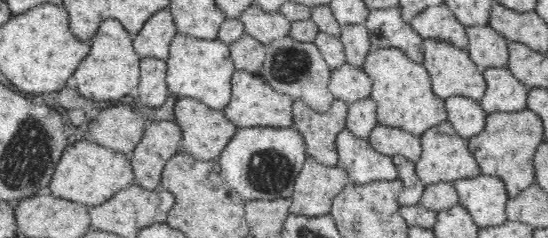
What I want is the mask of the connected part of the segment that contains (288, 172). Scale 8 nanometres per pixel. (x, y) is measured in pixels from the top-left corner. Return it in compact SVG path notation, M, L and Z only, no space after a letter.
M293 126L283 129L241 127L236 128L235 135L223 147L217 161L229 190L247 203L291 198L294 195L295 179L301 173L307 156L305 140L301 132Z

